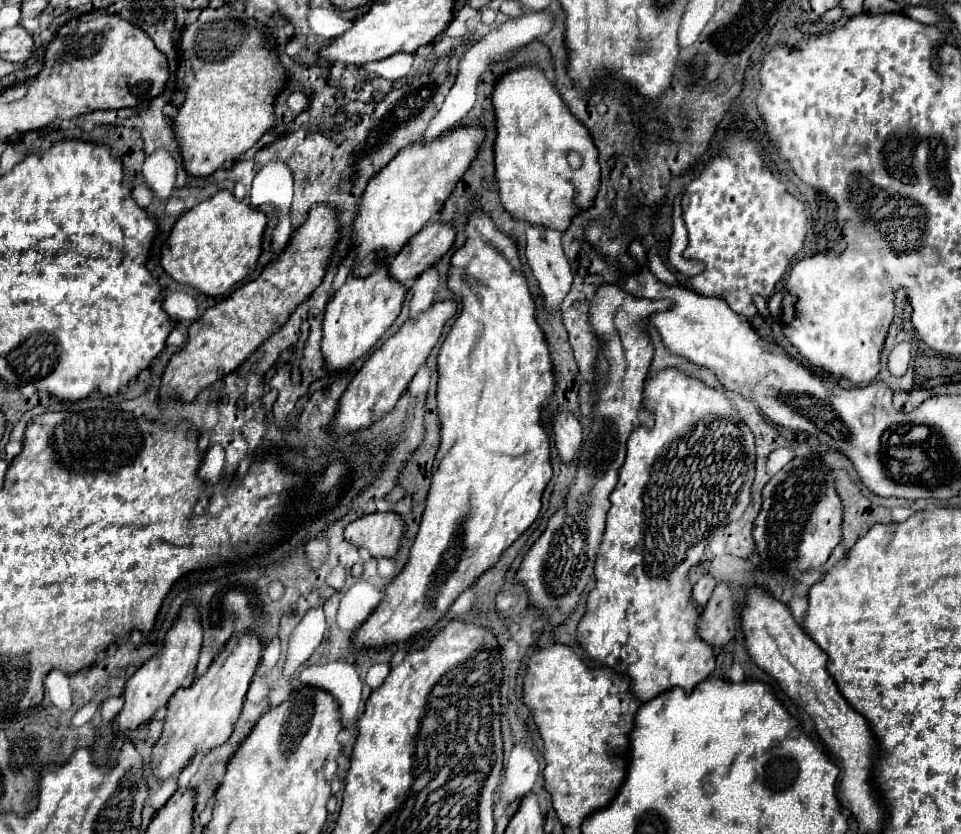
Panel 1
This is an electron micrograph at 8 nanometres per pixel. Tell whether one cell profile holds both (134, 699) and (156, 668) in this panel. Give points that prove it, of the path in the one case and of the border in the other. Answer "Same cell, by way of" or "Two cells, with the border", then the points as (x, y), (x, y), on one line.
Same cell, by way of (148, 684)

